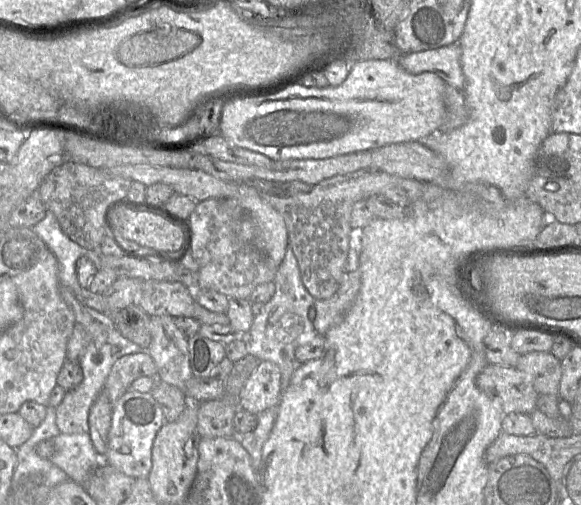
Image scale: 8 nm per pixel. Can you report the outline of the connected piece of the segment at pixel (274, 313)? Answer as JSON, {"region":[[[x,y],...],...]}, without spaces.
{"region":[[[289,243],[284,259],[278,267],[275,278],[275,293],[253,319],[249,331],[243,334],[243,340],[248,354],[261,361],[274,362],[281,373],[281,394],[290,384],[295,370],[302,364],[295,358],[295,349],[311,341],[317,332],[308,318],[308,310],[314,305],[315,298],[302,283],[297,259]]]}

